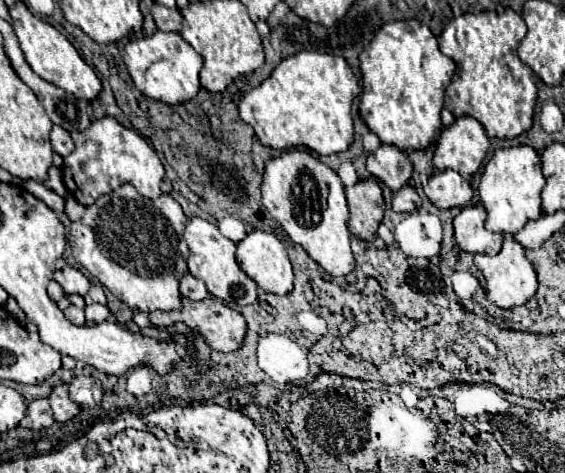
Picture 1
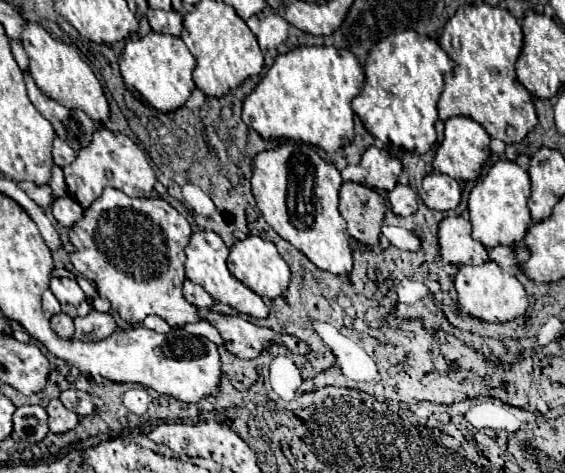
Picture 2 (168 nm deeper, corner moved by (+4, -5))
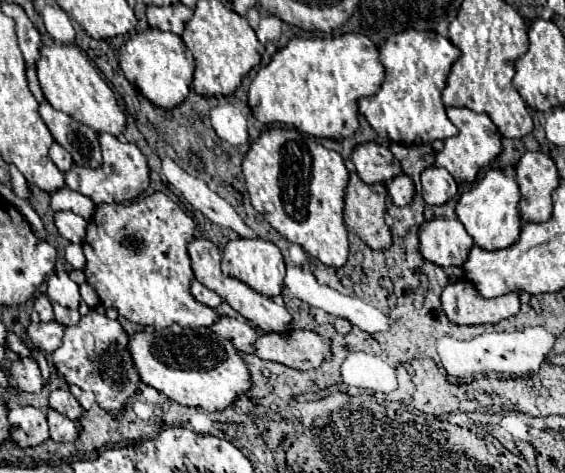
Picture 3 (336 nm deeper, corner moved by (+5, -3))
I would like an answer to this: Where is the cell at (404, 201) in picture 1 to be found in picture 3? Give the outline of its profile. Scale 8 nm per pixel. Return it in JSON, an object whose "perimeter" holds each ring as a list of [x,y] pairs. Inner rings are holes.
{"perimeter":[[[400,174],[396,178],[392,178],[388,184],[388,194],[392,198],[392,202],[396,206],[408,206],[412,204],[412,198],[414,198],[414,184],[412,180],[406,176],[406,174]]]}

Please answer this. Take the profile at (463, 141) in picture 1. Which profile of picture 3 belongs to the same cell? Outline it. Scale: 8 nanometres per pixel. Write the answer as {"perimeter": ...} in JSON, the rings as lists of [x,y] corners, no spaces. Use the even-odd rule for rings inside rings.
{"perimeter":[[[448,108],[446,110],[448,120],[458,128],[458,136],[452,136],[444,140],[444,148],[436,154],[436,166],[446,168],[456,182],[474,182],[478,176],[478,170],[486,164],[490,164],[502,150],[502,136],[488,114],[478,114],[470,108]]]}

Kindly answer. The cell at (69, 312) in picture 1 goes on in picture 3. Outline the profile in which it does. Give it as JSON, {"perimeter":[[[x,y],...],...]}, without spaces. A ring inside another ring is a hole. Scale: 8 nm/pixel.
{"perimeter":[[[56,320],[50,322],[32,322],[28,326],[28,336],[34,342],[34,346],[46,350],[46,352],[54,352],[60,344],[62,344],[62,336],[64,336],[64,326]]]}

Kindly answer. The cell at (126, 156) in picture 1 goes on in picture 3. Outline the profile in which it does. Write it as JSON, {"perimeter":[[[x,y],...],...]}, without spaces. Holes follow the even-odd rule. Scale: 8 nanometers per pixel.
{"perimeter":[[[100,134],[100,148],[102,148],[102,164],[96,168],[74,164],[68,172],[64,172],[66,186],[74,192],[88,196],[94,204],[128,202],[138,198],[148,188],[150,182],[148,162],[146,156],[140,152],[140,148],[130,142],[120,142],[112,134]]]}

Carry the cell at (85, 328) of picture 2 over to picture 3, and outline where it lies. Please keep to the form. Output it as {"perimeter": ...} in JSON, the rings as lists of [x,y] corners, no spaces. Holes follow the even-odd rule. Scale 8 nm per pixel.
{"perimeter":[[[90,310],[80,318],[78,324],[66,326],[62,346],[52,354],[56,370],[64,376],[68,384],[76,384],[82,390],[92,390],[96,402],[110,414],[118,416],[124,402],[138,390],[138,374],[134,370],[128,352],[128,334],[118,320],[110,320],[96,310]]]}

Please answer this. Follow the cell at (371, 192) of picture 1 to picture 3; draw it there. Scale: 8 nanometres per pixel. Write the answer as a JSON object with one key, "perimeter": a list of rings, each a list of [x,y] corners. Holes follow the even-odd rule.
{"perimeter":[[[350,172],[344,196],[346,228],[356,232],[370,248],[386,250],[392,244],[392,236],[384,222],[384,214],[386,214],[384,184],[364,184],[356,172]]]}

